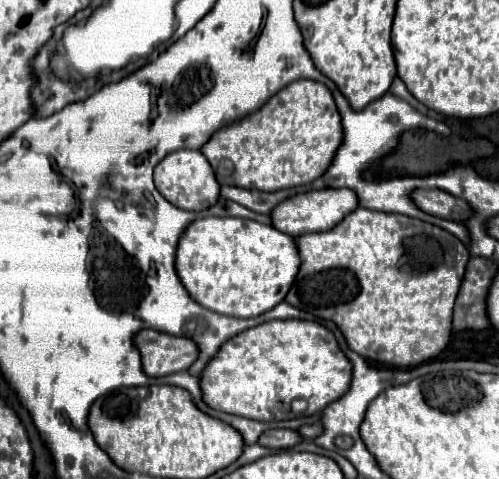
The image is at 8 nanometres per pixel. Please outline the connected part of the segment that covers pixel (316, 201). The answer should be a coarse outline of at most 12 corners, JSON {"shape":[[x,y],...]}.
{"shape":[[350,188],[296,194],[272,224],[298,238],[332,230],[354,212]]}

